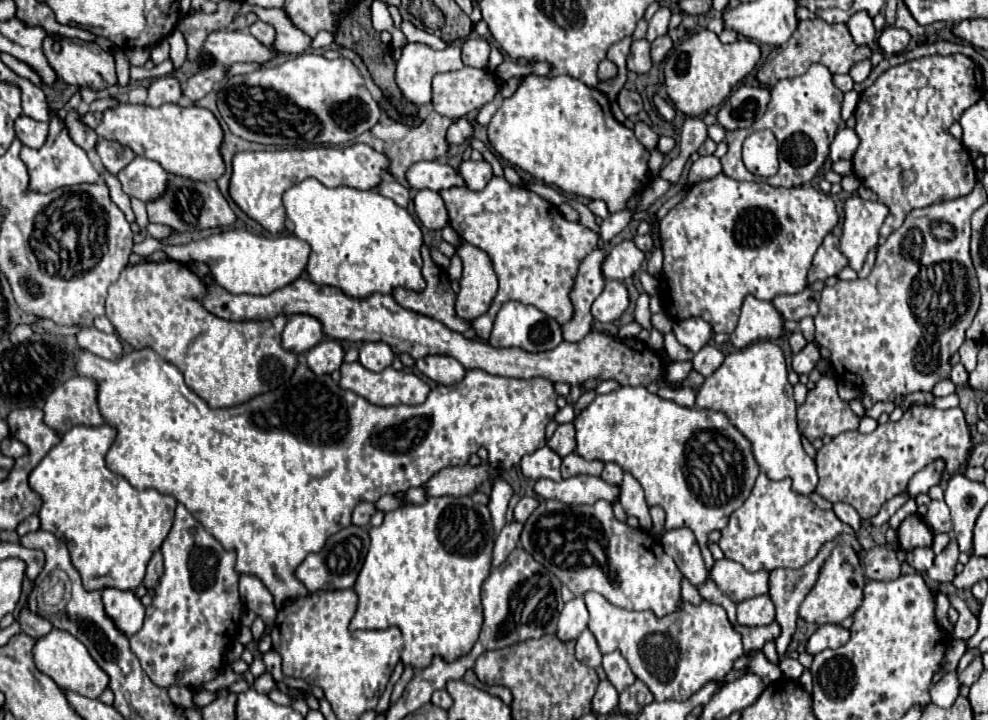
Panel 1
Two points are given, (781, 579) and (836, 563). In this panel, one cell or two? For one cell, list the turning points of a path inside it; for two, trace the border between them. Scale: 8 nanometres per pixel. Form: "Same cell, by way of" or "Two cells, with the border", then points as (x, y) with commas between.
Two cells, with the border (800, 617), (799, 608), (807, 597), (809, 590), (815, 585), (823, 562), (829, 557), (836, 544)

